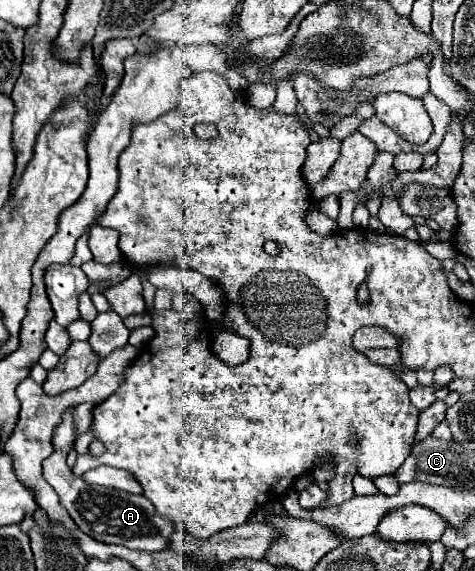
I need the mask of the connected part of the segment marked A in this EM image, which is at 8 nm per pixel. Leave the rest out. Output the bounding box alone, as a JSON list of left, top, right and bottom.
[42,407,174,551]

